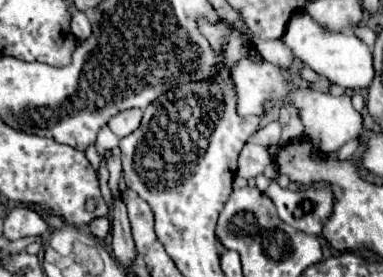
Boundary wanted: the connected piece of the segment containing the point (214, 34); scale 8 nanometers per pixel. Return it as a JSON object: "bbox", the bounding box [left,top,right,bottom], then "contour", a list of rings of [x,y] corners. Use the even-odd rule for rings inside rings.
{"bbox":[199,23,223,47],"contour":[[[199,23],[199,31],[209,39],[211,47],[223,47],[223,27],[215,27],[211,23]]]}

